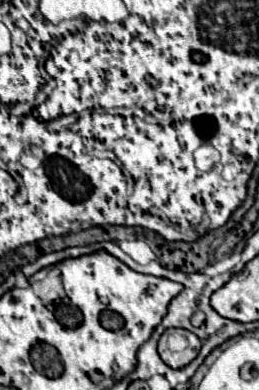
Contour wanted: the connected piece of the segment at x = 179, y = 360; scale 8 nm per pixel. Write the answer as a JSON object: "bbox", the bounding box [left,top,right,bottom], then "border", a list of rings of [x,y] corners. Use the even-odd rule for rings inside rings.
{"bbox":[159,329,201,369],"border":[[[167,329],[167,331],[161,335],[161,341],[159,341],[159,355],[161,355],[161,359],[163,359],[169,367],[173,367],[173,369],[183,369],[185,365],[189,365],[189,363],[197,357],[199,349],[201,349],[201,341],[199,341],[191,331],[185,331],[185,329]],[[171,333],[181,333],[181,335],[185,335],[185,337],[189,339],[189,347],[187,347],[185,351],[181,351],[181,353],[169,351],[169,349],[167,349],[167,337],[169,337]]]}

